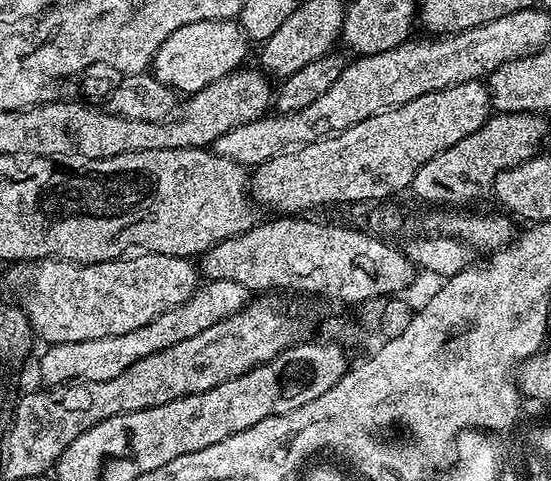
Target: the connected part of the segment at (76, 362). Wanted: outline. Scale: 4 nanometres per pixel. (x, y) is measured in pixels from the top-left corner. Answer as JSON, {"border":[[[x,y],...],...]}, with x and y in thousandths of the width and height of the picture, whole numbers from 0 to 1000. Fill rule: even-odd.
{"border":[[[430,584],[370,586],[354,615],[336,626],[312,647],[292,651],[270,676],[256,676],[256,684],[241,684],[241,692],[220,692],[212,701],[183,701],[169,709],[132,709],[131,713],[94,713],[85,732],[71,746],[71,780],[87,807],[113,805],[118,796],[138,792],[198,792],[238,759],[299,726],[321,717],[321,709],[336,709],[343,701],[358,701],[379,676],[394,676],[408,659],[439,647],[452,628],[452,609],[445,593],[430,593]]]}

